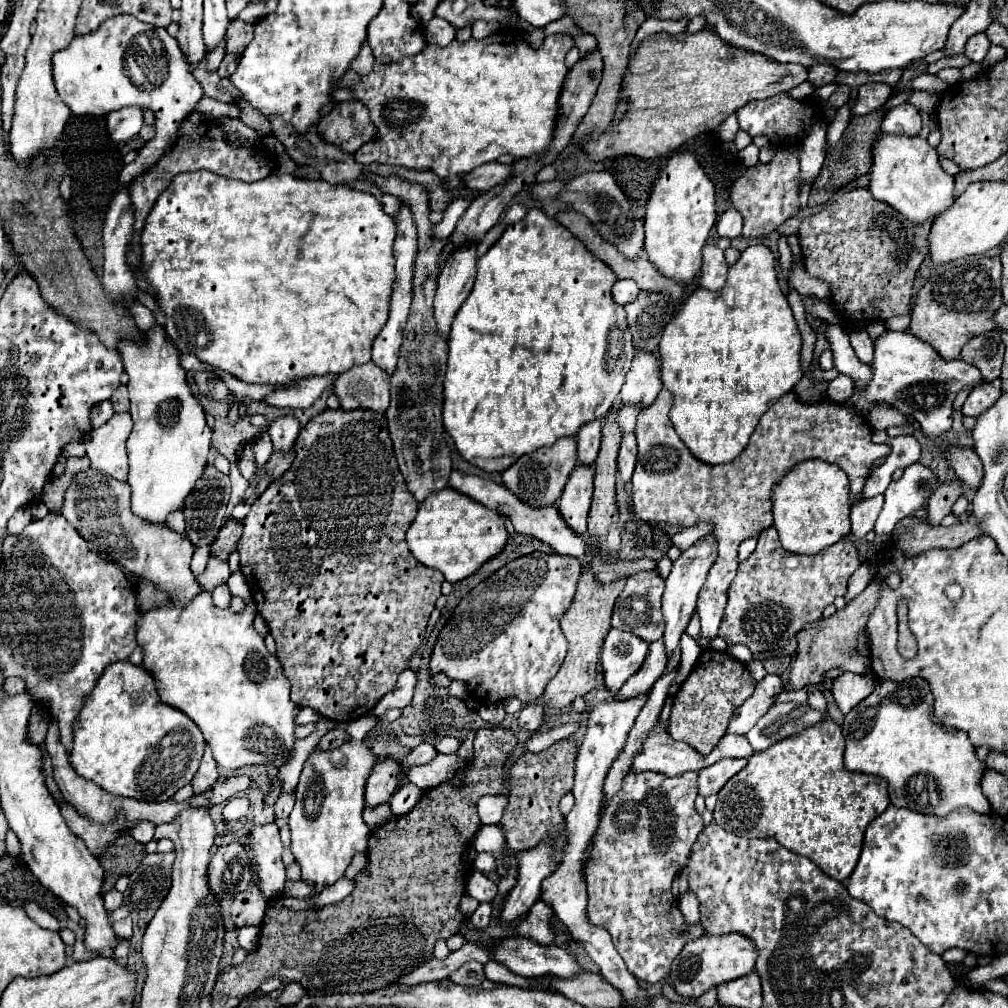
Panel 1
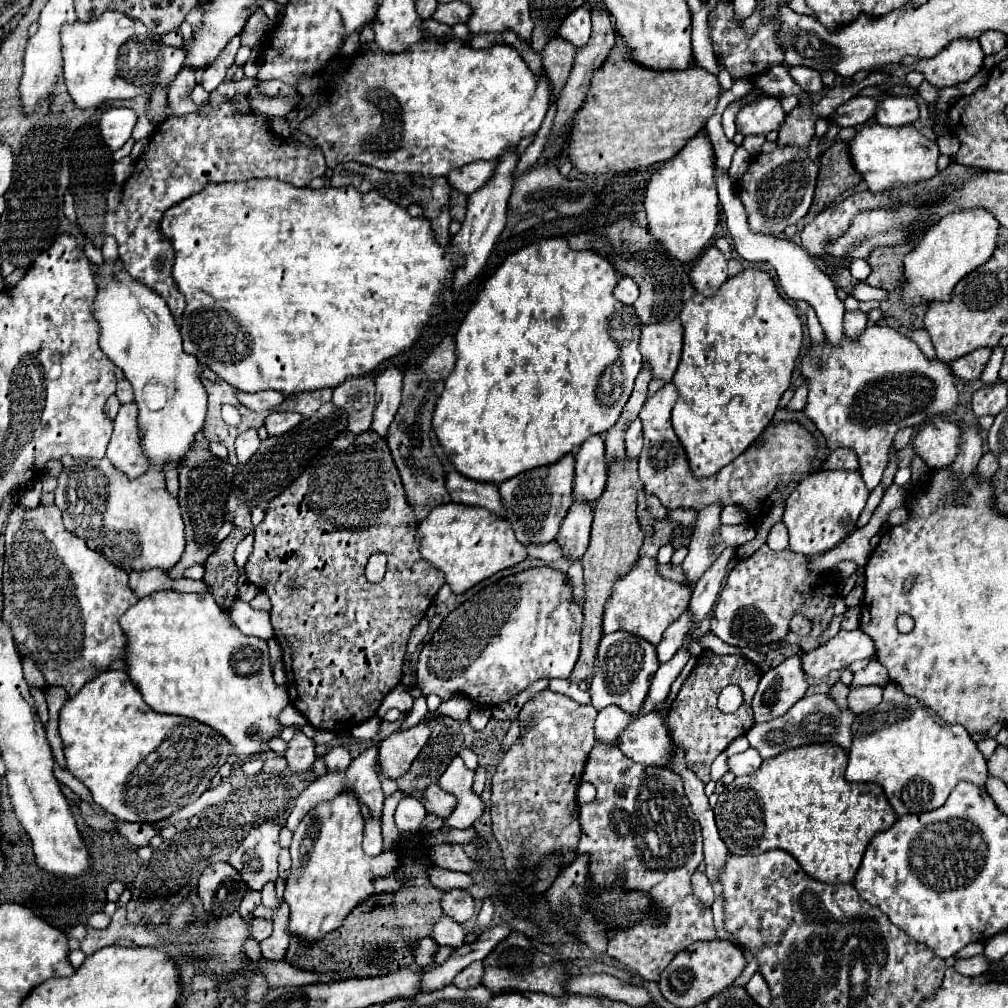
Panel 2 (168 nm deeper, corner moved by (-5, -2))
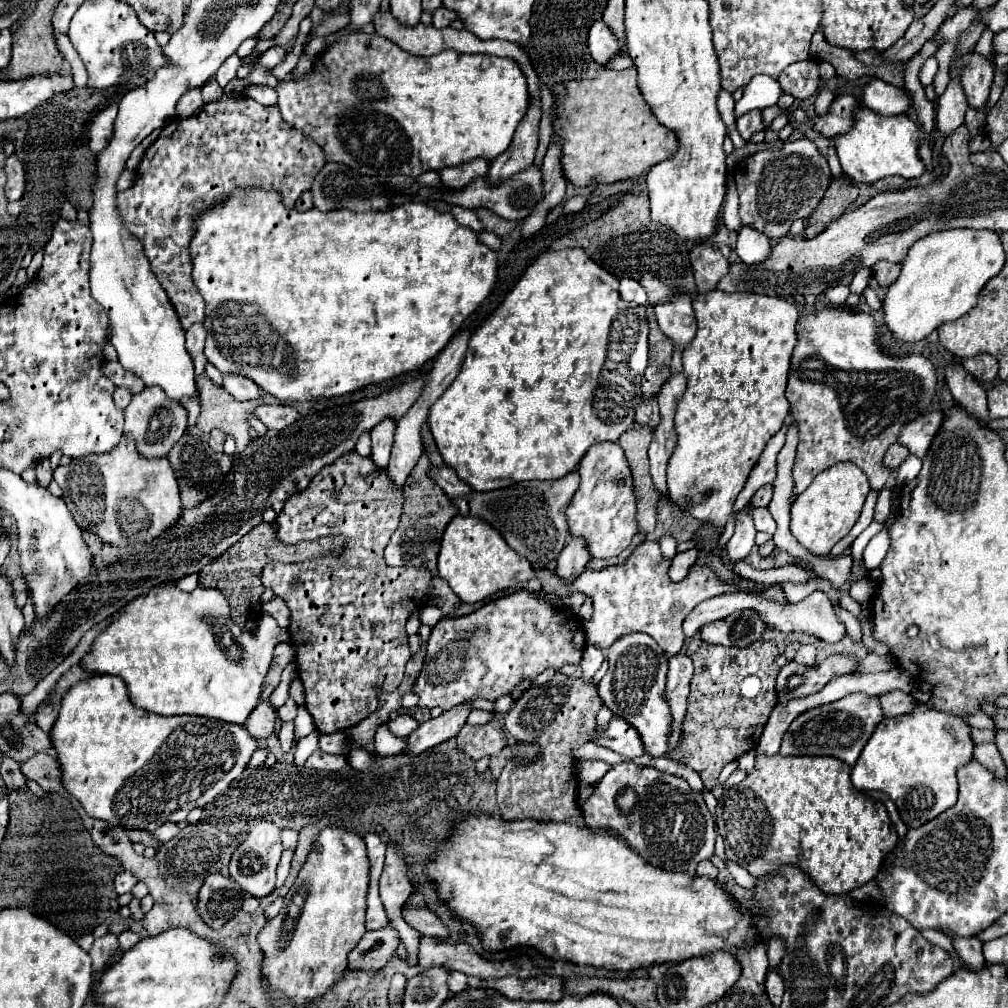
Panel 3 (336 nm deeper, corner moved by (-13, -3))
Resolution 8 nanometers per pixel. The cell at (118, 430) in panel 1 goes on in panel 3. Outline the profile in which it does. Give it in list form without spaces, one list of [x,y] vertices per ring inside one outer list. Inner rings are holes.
[[[143,389],[143,393],[133,395],[131,405],[125,409],[125,437],[135,441],[137,453],[145,459],[167,457],[173,445],[181,439],[187,427],[187,411],[183,405],[175,405],[175,401],[167,401],[161,389]]]

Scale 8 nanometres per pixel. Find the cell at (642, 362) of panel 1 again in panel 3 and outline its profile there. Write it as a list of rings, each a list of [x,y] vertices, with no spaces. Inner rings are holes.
[[[675,297],[675,301],[667,301],[667,303],[659,305],[655,309],[655,319],[657,319],[657,325],[659,325],[661,333],[667,339],[671,339],[673,347],[679,349],[679,351],[685,351],[689,341],[697,333],[697,321],[695,321],[695,315],[693,315],[693,309],[691,309],[691,297]]]

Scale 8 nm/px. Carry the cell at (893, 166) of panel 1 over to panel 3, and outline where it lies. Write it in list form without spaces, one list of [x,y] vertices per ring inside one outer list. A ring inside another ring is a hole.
[[[861,107],[857,109],[855,127],[849,133],[837,137],[837,157],[845,175],[859,183],[873,185],[875,181],[889,175],[917,179],[923,173],[927,173],[925,163],[917,157],[919,145],[921,145],[919,127],[907,115],[885,119],[885,117],[879,117],[875,111]]]

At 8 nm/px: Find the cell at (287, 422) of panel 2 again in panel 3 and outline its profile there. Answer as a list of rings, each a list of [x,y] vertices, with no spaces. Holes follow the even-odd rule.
[[[259,405],[255,409],[255,417],[261,419],[267,429],[283,431],[299,419],[299,413],[291,405]]]

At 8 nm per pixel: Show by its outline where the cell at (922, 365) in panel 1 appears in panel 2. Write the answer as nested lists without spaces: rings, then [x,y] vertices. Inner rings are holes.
[[[867,324],[865,330],[853,340],[847,334],[841,344],[831,344],[827,338],[823,344],[811,344],[797,362],[803,382],[809,386],[805,416],[825,436],[827,448],[851,448],[859,458],[859,472],[869,490],[873,490],[883,476],[889,462],[889,448],[897,430],[907,426],[921,426],[929,416],[951,412],[957,404],[957,388],[951,368],[941,360],[929,360],[921,354],[919,346],[903,336],[899,330],[881,324]]]

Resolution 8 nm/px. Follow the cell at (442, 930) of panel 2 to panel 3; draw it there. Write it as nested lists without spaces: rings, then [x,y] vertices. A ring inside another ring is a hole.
[[[413,909],[413,911],[403,911],[405,921],[409,921],[411,925],[415,925],[415,929],[423,935],[429,937],[441,937],[447,939],[449,937],[449,929],[447,925],[443,925],[443,921],[429,909]]]

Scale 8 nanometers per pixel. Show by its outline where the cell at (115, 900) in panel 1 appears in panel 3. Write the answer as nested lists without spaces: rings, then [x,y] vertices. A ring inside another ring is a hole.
[[[123,871],[123,873],[119,873],[119,875],[115,877],[115,891],[117,891],[119,895],[129,893],[129,891],[135,887],[135,883],[137,883],[137,879],[135,879],[131,873]]]

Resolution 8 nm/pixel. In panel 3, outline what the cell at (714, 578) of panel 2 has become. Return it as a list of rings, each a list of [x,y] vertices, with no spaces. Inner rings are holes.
[[[743,515],[741,521],[737,521],[735,533],[733,533],[733,537],[729,539],[729,543],[727,543],[727,547],[725,547],[725,555],[727,555],[727,559],[729,559],[729,561],[727,561],[729,567],[733,567],[735,563],[743,561],[743,559],[749,555],[749,551],[751,551],[753,545],[755,545],[755,533],[757,533],[757,529],[755,529],[751,517]]]

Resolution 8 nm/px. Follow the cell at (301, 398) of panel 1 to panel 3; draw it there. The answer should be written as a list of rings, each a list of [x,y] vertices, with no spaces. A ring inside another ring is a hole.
[[[223,375],[223,389],[227,389],[237,401],[257,401],[263,395],[263,389],[243,375]]]

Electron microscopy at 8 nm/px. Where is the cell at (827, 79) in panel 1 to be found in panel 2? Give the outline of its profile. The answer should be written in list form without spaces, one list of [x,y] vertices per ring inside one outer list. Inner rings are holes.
[[[795,66],[795,68],[787,68],[791,78],[801,86],[803,92],[807,94],[815,94],[815,92],[821,92],[823,90],[823,84],[821,84],[821,74],[813,68],[807,68],[807,66]]]

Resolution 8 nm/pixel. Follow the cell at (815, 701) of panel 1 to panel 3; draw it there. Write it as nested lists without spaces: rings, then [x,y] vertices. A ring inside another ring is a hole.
[[[801,645],[801,649],[795,655],[795,661],[801,663],[801,665],[813,667],[817,663],[817,649],[815,649],[815,645]]]

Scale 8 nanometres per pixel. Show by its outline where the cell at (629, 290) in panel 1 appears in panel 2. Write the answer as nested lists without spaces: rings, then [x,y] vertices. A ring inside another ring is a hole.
[[[623,276],[623,278],[619,278],[619,284],[615,286],[613,294],[615,294],[623,304],[633,304],[633,302],[639,298],[639,286],[637,286],[631,278]]]

